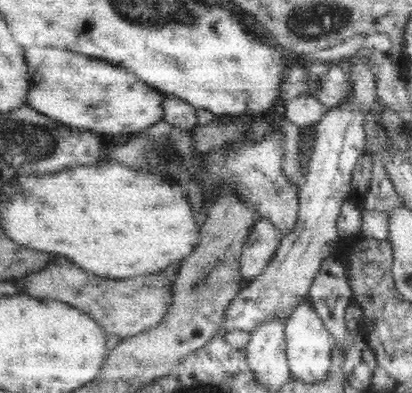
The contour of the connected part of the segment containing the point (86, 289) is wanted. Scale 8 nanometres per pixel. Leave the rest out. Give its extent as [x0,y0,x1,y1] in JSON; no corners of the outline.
[16,256,172,340]

